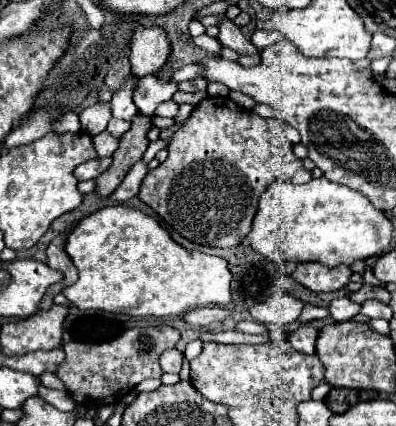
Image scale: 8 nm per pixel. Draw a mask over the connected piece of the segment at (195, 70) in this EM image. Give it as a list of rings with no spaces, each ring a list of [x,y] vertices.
[[[187,64],[187,66],[179,68],[179,70],[175,70],[175,72],[173,72],[173,76],[171,76],[171,80],[183,82],[183,80],[199,78],[199,76],[203,76],[203,70],[205,70],[205,68],[203,68],[201,64]]]

